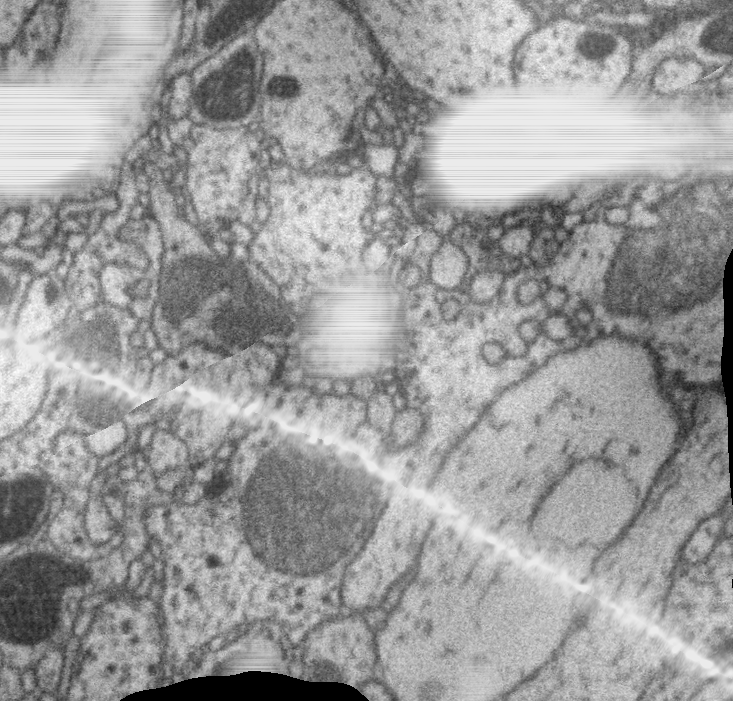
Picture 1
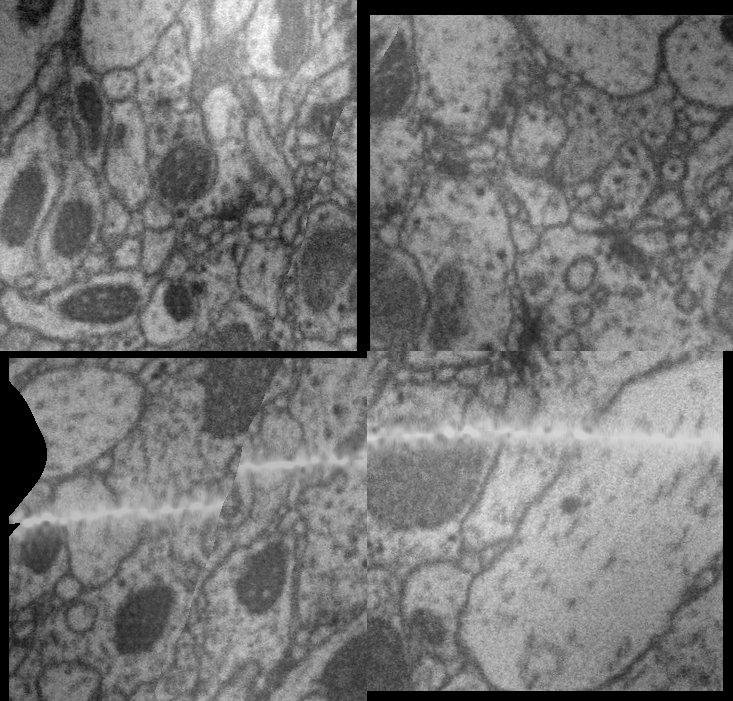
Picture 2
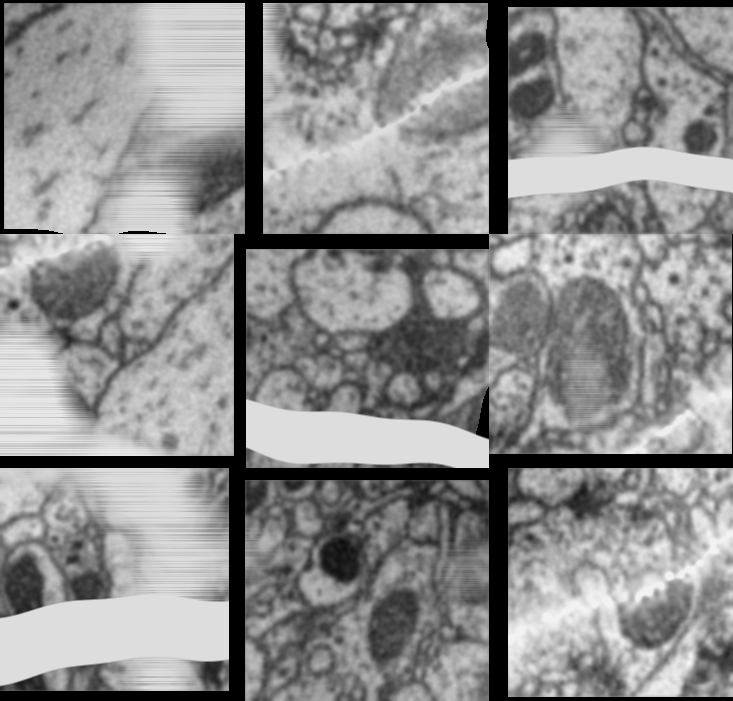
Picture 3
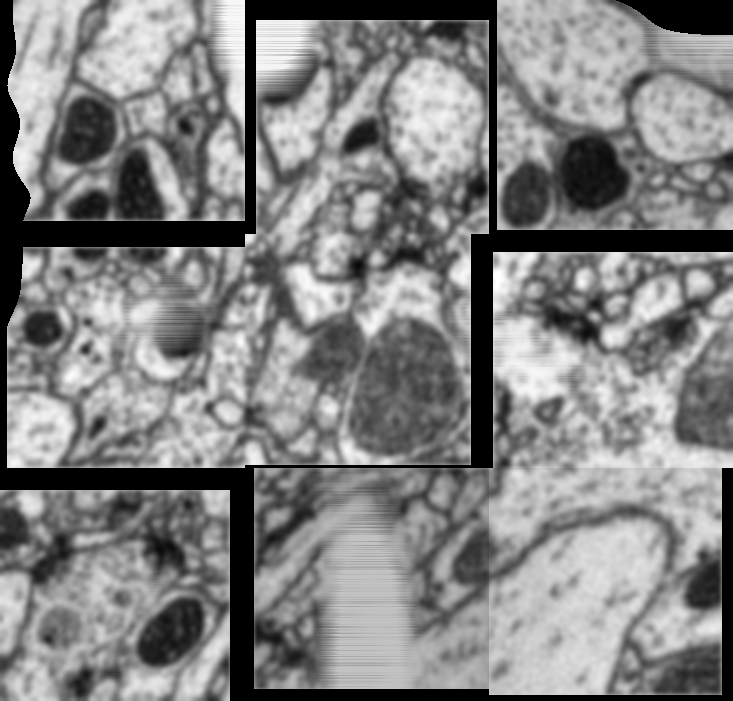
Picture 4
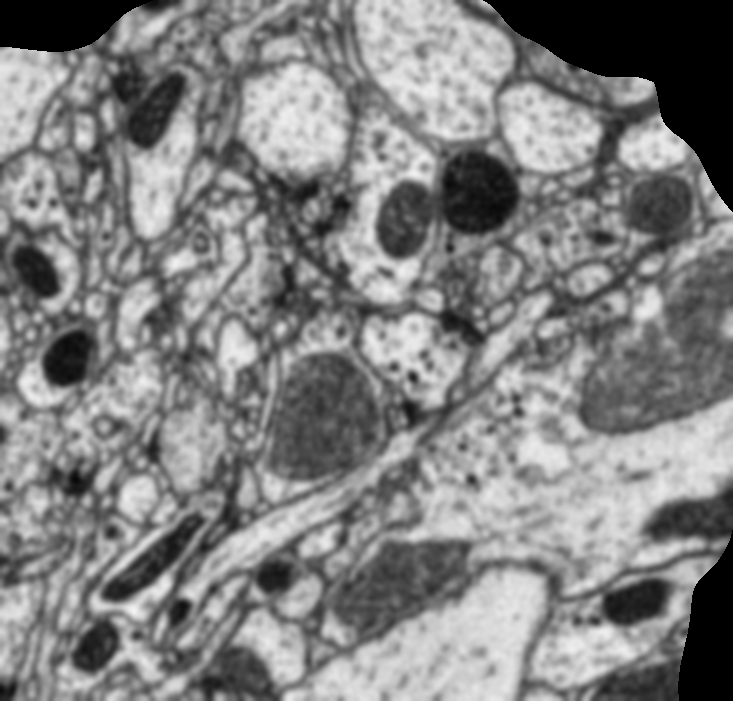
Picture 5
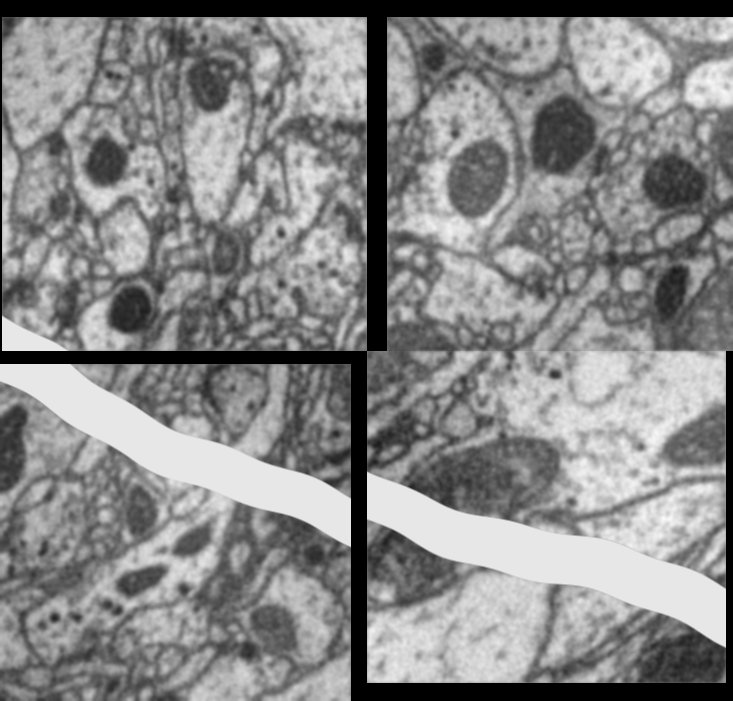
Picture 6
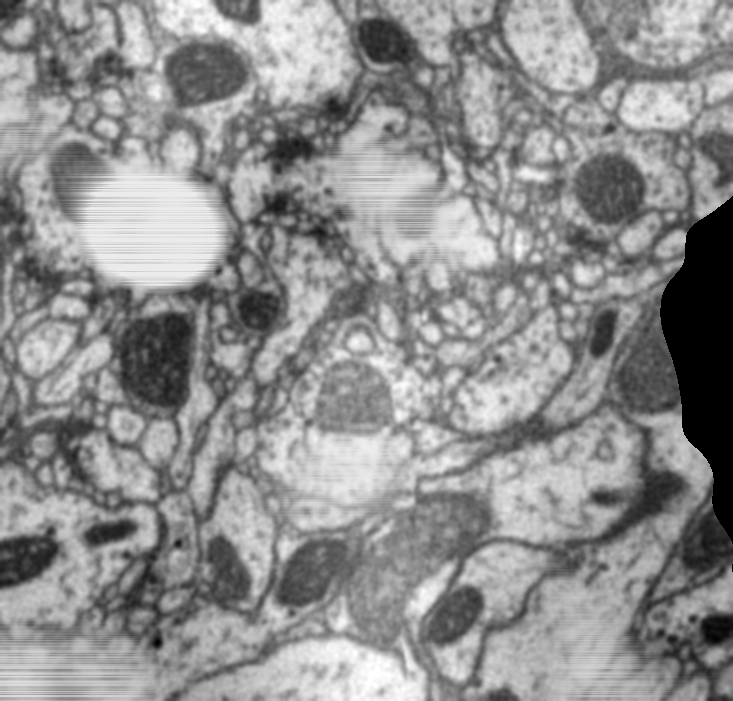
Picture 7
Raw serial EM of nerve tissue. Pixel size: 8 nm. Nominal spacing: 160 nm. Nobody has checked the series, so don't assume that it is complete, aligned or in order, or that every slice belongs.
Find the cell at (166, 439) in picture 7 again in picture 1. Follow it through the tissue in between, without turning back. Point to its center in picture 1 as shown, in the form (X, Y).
(167, 452)

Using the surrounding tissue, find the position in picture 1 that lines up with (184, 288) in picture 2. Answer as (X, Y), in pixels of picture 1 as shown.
(53, 276)

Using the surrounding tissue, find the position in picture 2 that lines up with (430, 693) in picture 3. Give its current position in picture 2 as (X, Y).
(295, 412)

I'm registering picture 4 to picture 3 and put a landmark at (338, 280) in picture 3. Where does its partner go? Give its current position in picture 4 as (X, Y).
(690, 116)

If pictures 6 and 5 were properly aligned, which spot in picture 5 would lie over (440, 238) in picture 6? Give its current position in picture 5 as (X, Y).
(359, 283)

